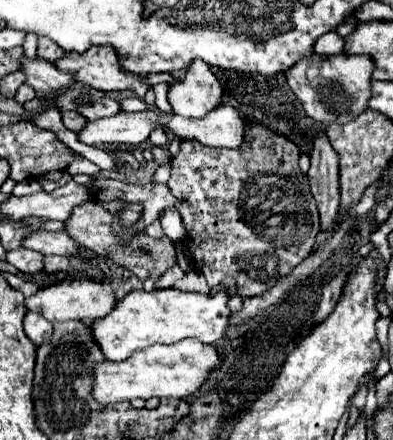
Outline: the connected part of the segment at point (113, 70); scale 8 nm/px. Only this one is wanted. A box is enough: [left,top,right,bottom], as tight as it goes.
[55,47,149,99]

